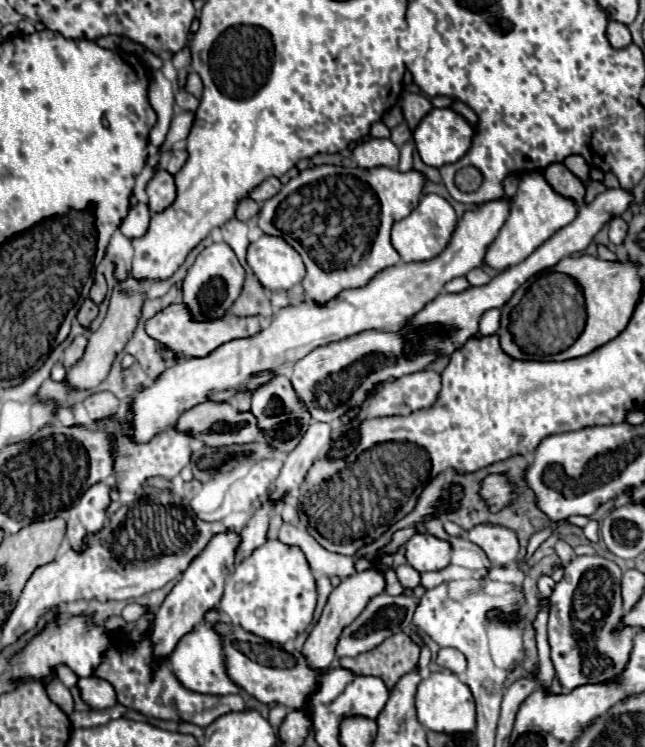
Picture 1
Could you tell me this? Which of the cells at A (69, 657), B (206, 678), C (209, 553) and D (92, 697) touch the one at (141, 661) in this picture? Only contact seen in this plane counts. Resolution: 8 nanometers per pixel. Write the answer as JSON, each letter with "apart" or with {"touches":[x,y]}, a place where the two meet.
{"A":{"touches":[103,653]},"B":{"touches":[197,691]},"C":{"touches":[153,648]},"D":{"touches":[110,684]}}

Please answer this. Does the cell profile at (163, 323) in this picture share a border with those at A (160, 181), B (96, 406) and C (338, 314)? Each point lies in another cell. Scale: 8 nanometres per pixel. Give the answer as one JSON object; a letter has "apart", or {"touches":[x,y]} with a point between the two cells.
{"A":"apart","B":"apart","C":{"touches":[219,345]}}

